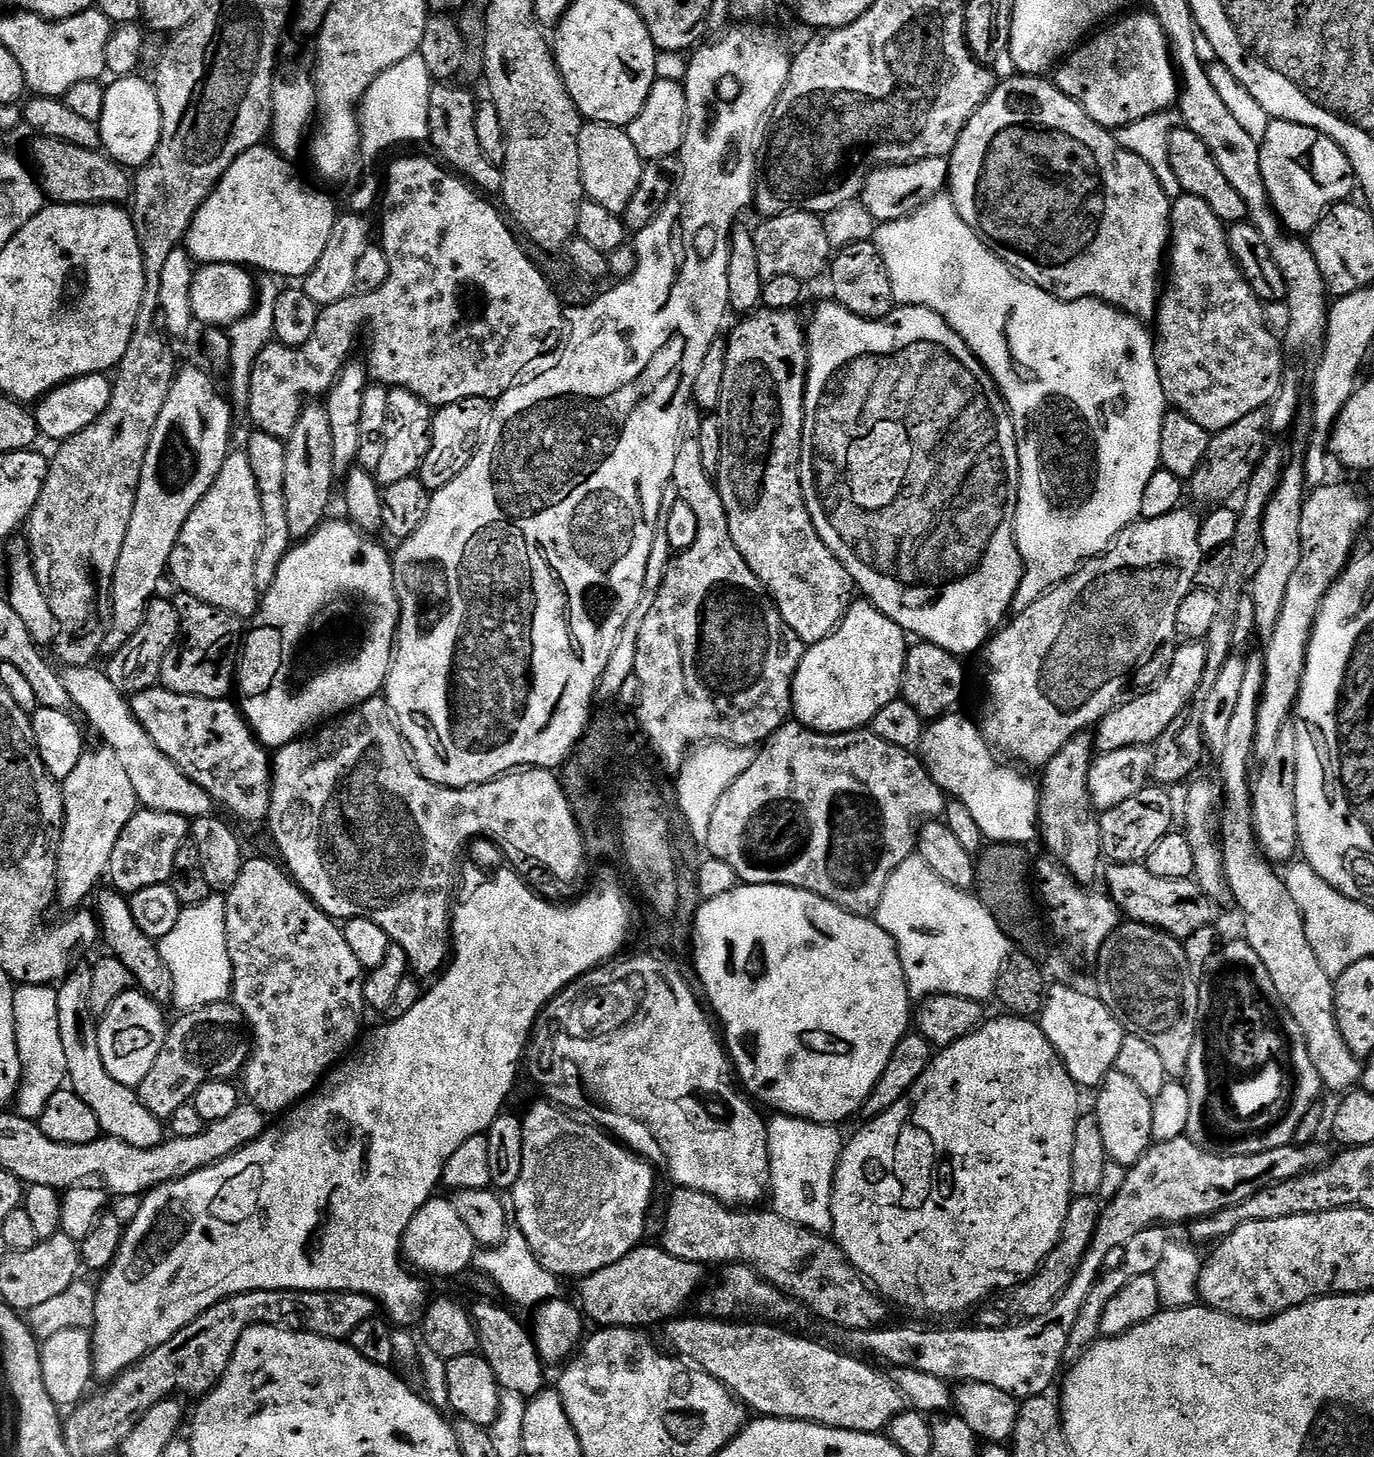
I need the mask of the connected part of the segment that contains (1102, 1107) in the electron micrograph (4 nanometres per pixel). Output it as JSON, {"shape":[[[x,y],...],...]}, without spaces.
{"shape":[[[1115,1070],[1105,1077],[1096,1094],[1094,1115],[1102,1130],[1102,1143],[1106,1145],[1106,1154],[1113,1165],[1121,1164],[1121,1169],[1127,1170],[1137,1164],[1154,1143],[1152,1100],[1142,1094],[1141,1088],[1131,1078],[1126,1078],[1126,1074]]]}

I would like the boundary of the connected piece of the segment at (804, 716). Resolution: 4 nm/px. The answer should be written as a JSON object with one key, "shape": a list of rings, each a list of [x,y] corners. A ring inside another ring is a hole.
{"shape":[[[864,598],[851,601],[839,625],[823,640],[809,645],[800,657],[792,677],[790,699],[795,721],[813,732],[854,732],[871,725],[879,710],[899,699],[903,689],[905,658],[908,656],[908,636],[890,618],[886,618]]]}

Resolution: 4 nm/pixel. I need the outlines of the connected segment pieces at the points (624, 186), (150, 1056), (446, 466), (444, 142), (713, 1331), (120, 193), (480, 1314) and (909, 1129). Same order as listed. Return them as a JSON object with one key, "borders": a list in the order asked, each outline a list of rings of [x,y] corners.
{"borders":[[[[583,123],[579,132],[580,169],[583,170],[585,195],[591,203],[606,207],[611,213],[623,215],[641,181],[644,161],[630,141],[625,129],[617,125]]],[[[129,990],[123,992],[110,1006],[108,1012],[103,1013],[102,1019],[98,1024],[98,1050],[102,1054],[102,1062],[106,1070],[118,1082],[122,1082],[126,1087],[133,1090],[139,1089],[142,1078],[150,1074],[150,1066],[154,1066],[154,1060],[158,1058],[159,1052],[163,1048],[164,1039],[166,1039],[169,1025],[164,1024],[165,1009],[151,1000],[146,993],[139,990]]],[[[466,398],[462,402],[450,402],[435,409],[430,450],[426,450],[426,458],[418,473],[422,486],[426,486],[430,494],[442,490],[442,486],[450,486],[450,482],[454,482],[454,478],[458,478],[458,474],[470,466],[484,432],[492,421],[493,407],[493,401],[486,398]]],[[[440,82],[433,87],[430,144],[440,151],[439,159],[449,169],[455,170],[481,193],[503,193],[504,169],[497,161],[495,164],[488,157],[489,149],[480,140],[480,128],[476,125],[478,100],[475,100],[466,89],[459,88],[458,85],[459,83],[456,82]]],[[[703,1314],[688,1315],[673,1318],[663,1325],[662,1331],[669,1344],[667,1347],[689,1365],[701,1368],[706,1374],[725,1384],[741,1404],[756,1411],[757,1417],[805,1420],[807,1424],[821,1424],[827,1428],[880,1434],[887,1429],[890,1421],[905,1411],[905,1398],[891,1375],[887,1371],[879,1372],[878,1369],[863,1364],[860,1361],[863,1359],[847,1351],[835,1352],[816,1340],[783,1332],[780,1329],[783,1327],[772,1322],[733,1322],[709,1318]]],[[[37,135],[32,144],[32,160],[38,183],[44,189],[45,197],[54,204],[115,204],[123,205],[124,199],[131,197],[134,184],[129,173],[117,164],[111,156],[94,148],[74,146],[70,142],[62,142],[58,138]]],[[[480,1298],[476,1305],[471,1305],[470,1311],[472,1313],[472,1320],[476,1323],[476,1333],[480,1338],[479,1351],[482,1353],[486,1362],[490,1362],[490,1370],[494,1370],[496,1381],[499,1382],[501,1389],[504,1392],[513,1392],[516,1396],[523,1396],[525,1398],[533,1398],[539,1395],[540,1392],[545,1391],[546,1384],[544,1384],[544,1370],[546,1364],[540,1359],[536,1343],[533,1340],[533,1333],[523,1328],[520,1325],[520,1320],[516,1316],[511,1316],[504,1308],[499,1308],[496,1304],[491,1304],[488,1298]]],[[[1000,1014],[997,1020],[985,1019],[966,1038],[954,1042],[949,1048],[939,1049],[933,1055],[932,1064],[926,1066],[922,1078],[914,1082],[911,1090],[894,1102],[890,1110],[871,1117],[868,1125],[849,1144],[847,1141],[843,1145],[832,1183],[831,1235],[837,1246],[889,1305],[897,1304],[916,1316],[956,1316],[967,1308],[975,1309],[993,1294],[1024,1283],[1040,1269],[1040,1263],[1052,1253],[1060,1240],[1066,1214],[1074,1199],[1070,1186],[1070,1158],[1074,1154],[1074,1130],[1082,1115],[1080,1094],[1081,1089],[1072,1080],[1035,1019],[1011,1014]]]]}

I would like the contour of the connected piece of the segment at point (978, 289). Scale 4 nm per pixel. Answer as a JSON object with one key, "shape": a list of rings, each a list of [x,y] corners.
{"shape":[[[951,195],[935,196],[930,202],[923,204],[916,212],[904,216],[900,220],[890,220],[877,227],[874,237],[876,249],[882,254],[882,262],[886,262],[886,270],[890,274],[890,286],[894,286],[896,304],[909,308],[929,308],[934,310],[947,324],[966,342],[966,346],[980,360],[980,364],[992,376],[1000,395],[1008,405],[1008,413],[1014,422],[1014,434],[1018,446],[1018,462],[1020,463],[1020,489],[1016,503],[1016,545],[1024,563],[1024,577],[1018,586],[1016,596],[1012,599],[1013,613],[1026,610],[1042,594],[1050,591],[1055,584],[1069,580],[1076,569],[1089,558],[1095,558],[1108,551],[1113,540],[1120,535],[1128,524],[1135,524],[1141,519],[1142,493],[1150,478],[1161,467],[1160,447],[1162,446],[1162,422],[1166,411],[1166,401],[1162,384],[1158,378],[1156,366],[1156,349],[1154,336],[1148,332],[1143,323],[1127,312],[1113,308],[1111,304],[1103,304],[1101,300],[1059,300],[1037,284],[1030,284],[1008,267],[1008,263],[1000,260],[980,240],[980,235],[958,214]]]}

